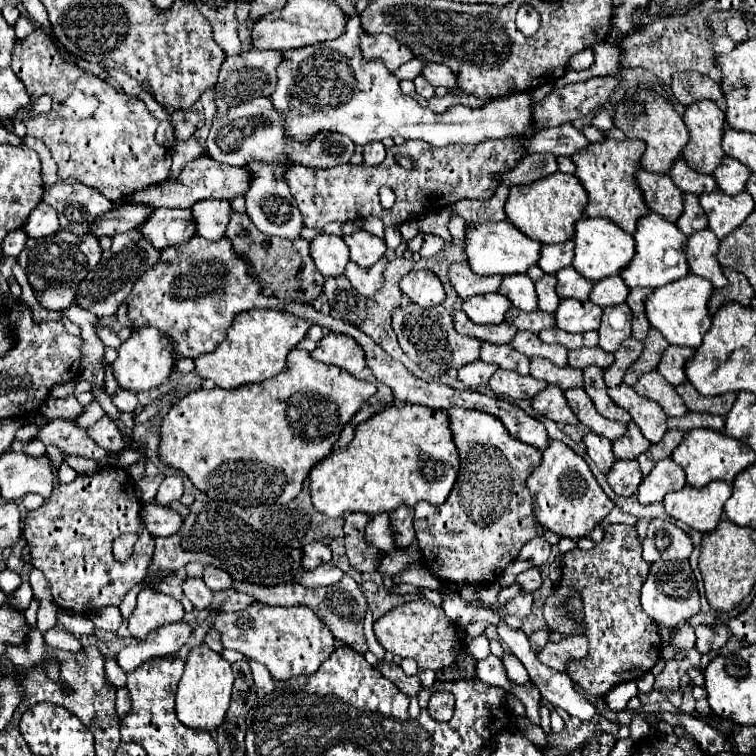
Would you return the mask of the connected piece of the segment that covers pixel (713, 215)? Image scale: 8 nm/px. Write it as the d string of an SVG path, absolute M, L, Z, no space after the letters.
M721 191L703 193L699 195L699 203L707 215L709 229L717 235L717 239L725 239L755 209L755 203L747 191L737 195L727 195Z

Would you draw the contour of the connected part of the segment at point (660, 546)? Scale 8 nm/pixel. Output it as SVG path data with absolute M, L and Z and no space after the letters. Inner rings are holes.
M653 519L643 541L643 559L647 563L659 559L687 559L693 551L691 537L675 523Z

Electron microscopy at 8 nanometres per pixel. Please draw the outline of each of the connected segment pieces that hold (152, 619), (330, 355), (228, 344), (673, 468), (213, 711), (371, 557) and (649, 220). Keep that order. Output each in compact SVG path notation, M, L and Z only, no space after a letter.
M143 589L137 597L137 607L129 617L129 631L135 639L145 639L161 625L177 623L185 615L183 605L155 589Z
M327 333L319 343L317 349L311 353L313 359L321 363L337 365L351 375L359 375L365 369L365 353L357 345L353 337L343 333Z
M251 309L237 315L227 331L225 341L213 351L195 359L195 371L203 379L211 379L221 389L235 389L249 383L259 383L281 373L285 357L307 335L309 323L279 309Z
M663 459L655 463L651 473L643 477L641 485L637 487L637 499L643 505L663 501L663 497L671 491L679 491L685 485L685 473L673 459Z
M201 643L199 647L191 649L191 653L185 661L185 673L179 681L177 695L175 695L177 719L189 729L209 731L209 733L215 731L223 723L225 713L229 709L231 689L233 689L231 663L225 661L219 653L211 651L205 643Z
M349 513L345 517L345 549L349 563L361 571L361 573L373 573L377 567L377 559L381 557L381 551L367 545L363 539L363 529L371 515L365 513Z
M649 211L637 221L637 229L633 237L635 237L635 259L631 259L631 263L623 271L619 271L619 277L627 283L629 289L633 287L657 289L689 273L685 251L683 251L687 245L687 237L675 227L675 223L669 223L659 213Z

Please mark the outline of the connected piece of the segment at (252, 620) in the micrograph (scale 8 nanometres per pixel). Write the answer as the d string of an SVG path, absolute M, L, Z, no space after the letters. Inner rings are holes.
M253 603L243 611L219 613L213 627L221 633L221 643L225 649L239 651L261 665L265 665L273 679L291 679L299 675L315 673L321 663L335 649L335 637L327 625L313 615L309 607L271 607L263 603Z

